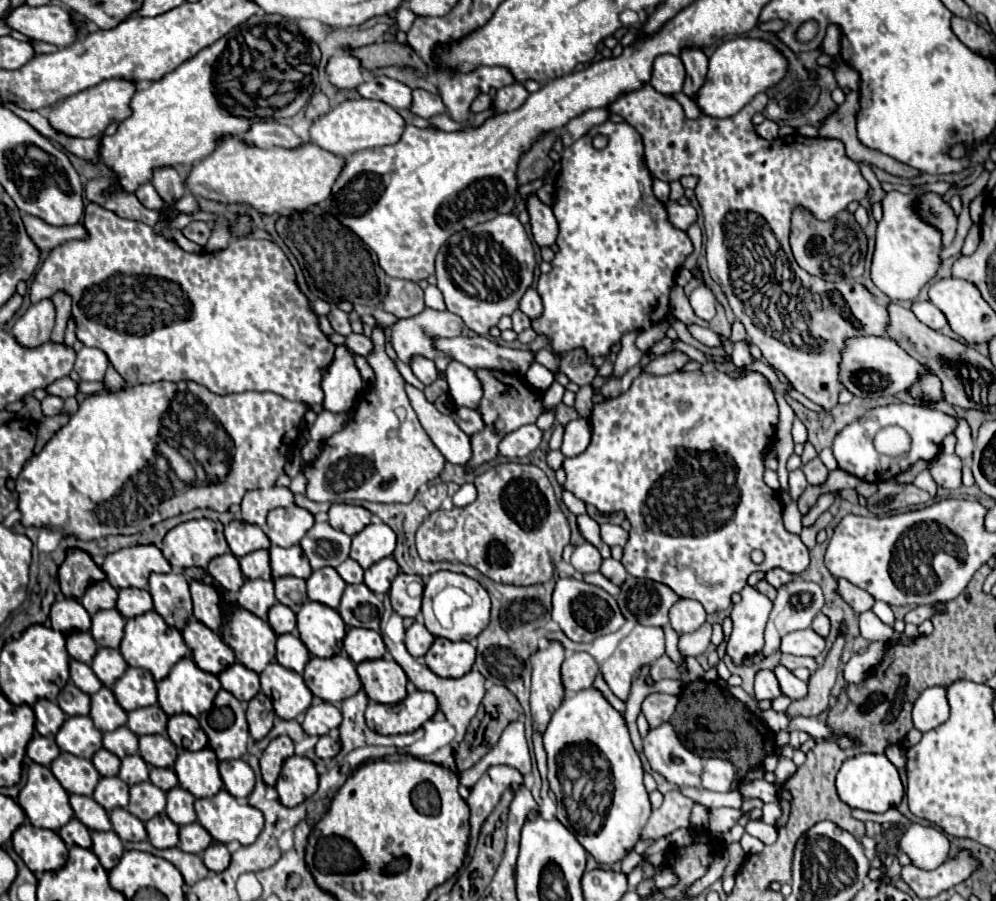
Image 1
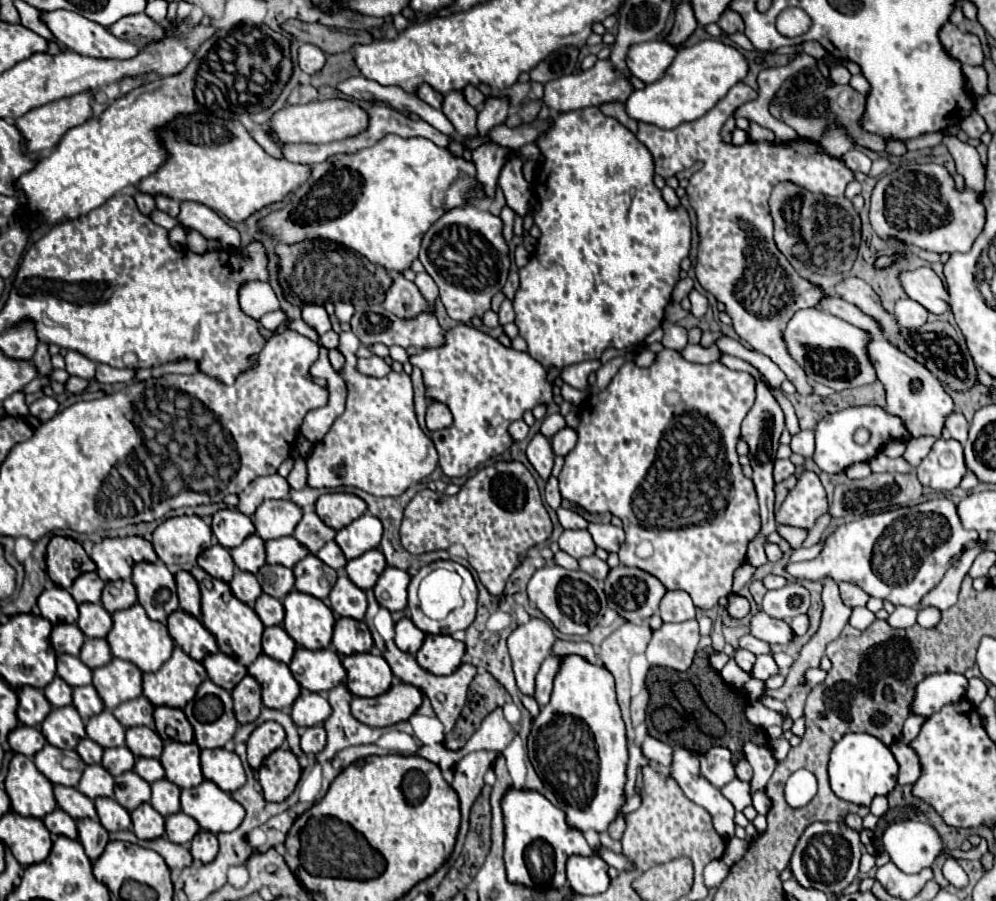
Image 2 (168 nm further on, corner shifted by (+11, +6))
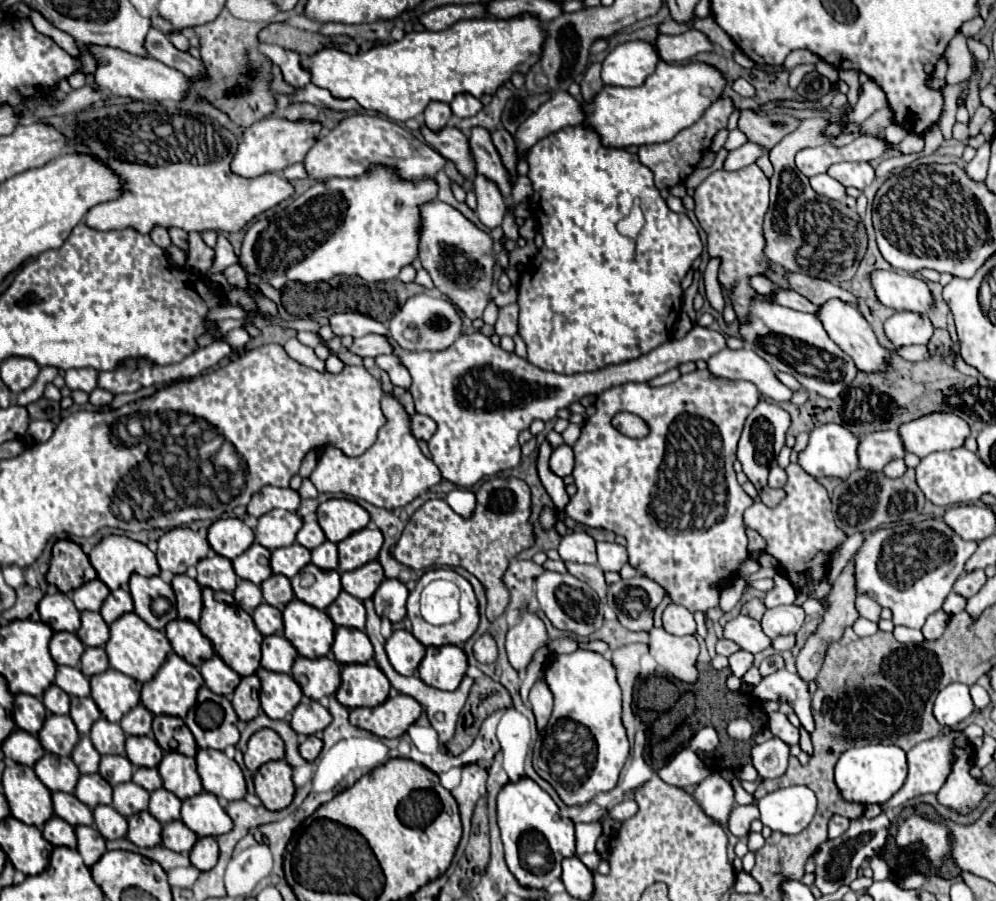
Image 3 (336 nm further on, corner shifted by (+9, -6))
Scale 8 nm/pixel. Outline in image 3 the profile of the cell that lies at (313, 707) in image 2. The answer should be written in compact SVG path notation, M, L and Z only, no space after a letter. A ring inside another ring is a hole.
M301 698L299 706L293 710L293 718L291 718L291 728L297 734L317 734L321 730L325 730L331 724L333 716L329 714L327 708L323 708L317 700L311 698Z

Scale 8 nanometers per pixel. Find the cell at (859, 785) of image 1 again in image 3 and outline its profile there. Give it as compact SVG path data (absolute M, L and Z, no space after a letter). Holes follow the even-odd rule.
M861 746L861 748L849 748L841 754L837 766L835 766L835 784L847 802L857 804L885 804L905 782L907 778L907 762L905 752L897 746Z

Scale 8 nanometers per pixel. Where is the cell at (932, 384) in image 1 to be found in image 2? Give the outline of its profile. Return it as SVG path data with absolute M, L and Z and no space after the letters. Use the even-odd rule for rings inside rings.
M873 338L869 342L869 360L877 372L877 378L887 390L887 412L901 418L905 430L909 432L909 438L941 438L945 418L955 410L953 398L943 390L943 384L923 364L919 364L911 356L905 356L905 352L901 352L897 346L889 344L889 340Z

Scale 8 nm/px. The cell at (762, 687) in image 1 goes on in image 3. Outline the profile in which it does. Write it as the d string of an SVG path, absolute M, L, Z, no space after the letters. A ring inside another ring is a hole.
M739 650L735 654L729 656L729 668L733 672L733 676L737 678L743 678L743 674L753 666L753 654L751 652L745 652L745 650Z

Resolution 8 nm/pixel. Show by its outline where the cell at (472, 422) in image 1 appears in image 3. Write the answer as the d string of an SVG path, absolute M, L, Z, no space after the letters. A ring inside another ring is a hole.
M423 414L411 416L411 428L413 428L417 440L429 440L437 432L435 420L431 420L429 416L423 416Z

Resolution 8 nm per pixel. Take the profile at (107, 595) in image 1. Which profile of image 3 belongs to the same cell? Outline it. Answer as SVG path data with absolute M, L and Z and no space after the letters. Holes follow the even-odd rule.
M91 580L83 586L79 586L75 592L71 592L71 600L79 608L79 612L83 612L83 610L99 612L101 604L107 596L109 596L109 588L101 580Z

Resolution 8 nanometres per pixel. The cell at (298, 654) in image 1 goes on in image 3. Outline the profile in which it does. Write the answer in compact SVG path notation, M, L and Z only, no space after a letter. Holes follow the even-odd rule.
M265 636L263 646L261 646L263 658L261 658L261 666L271 670L271 672L285 672L291 674L291 666L297 658L297 650L293 648L293 644L283 638L283 636Z

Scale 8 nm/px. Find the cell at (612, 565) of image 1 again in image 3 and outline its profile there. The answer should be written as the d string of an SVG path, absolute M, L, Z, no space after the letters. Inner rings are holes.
M567 562L565 564L569 574L573 574L575 578L587 582L601 598L605 598L607 594L607 582L603 578L603 570L599 566L589 566L589 564L575 564L575 562Z

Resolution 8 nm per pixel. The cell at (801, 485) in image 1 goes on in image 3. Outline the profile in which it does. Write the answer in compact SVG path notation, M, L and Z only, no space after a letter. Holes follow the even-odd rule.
M779 466L771 468L771 474L769 474L769 488L783 488L787 484L787 472Z

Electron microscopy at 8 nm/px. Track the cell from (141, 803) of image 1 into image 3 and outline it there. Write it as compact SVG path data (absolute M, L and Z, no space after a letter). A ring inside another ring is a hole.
M135 782L119 784L113 788L111 806L125 818L147 810L147 804L149 804L149 792L145 788L139 788Z

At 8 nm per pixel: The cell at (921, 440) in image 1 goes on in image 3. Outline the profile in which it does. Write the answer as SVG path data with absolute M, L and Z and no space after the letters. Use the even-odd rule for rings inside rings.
M823 424L819 428L815 428L811 432L811 438L809 438L809 444L807 448L799 454L799 466L815 476L815 478L841 478L841 480L847 480L857 468L859 468L859 460L857 460L857 444L859 444L859 436L849 432L847 428L843 428L841 424Z

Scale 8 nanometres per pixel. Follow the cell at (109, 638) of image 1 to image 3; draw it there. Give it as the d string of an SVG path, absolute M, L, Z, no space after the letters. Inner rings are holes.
M83 612L77 636L85 646L105 646L109 640L109 626L99 612Z

